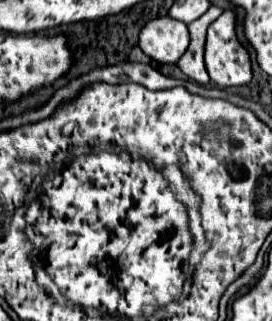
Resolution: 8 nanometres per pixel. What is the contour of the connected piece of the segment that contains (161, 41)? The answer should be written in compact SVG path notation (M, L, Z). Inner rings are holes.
M170 16L148 20L138 36L140 50L160 64L176 64L186 52L190 34L186 24Z

